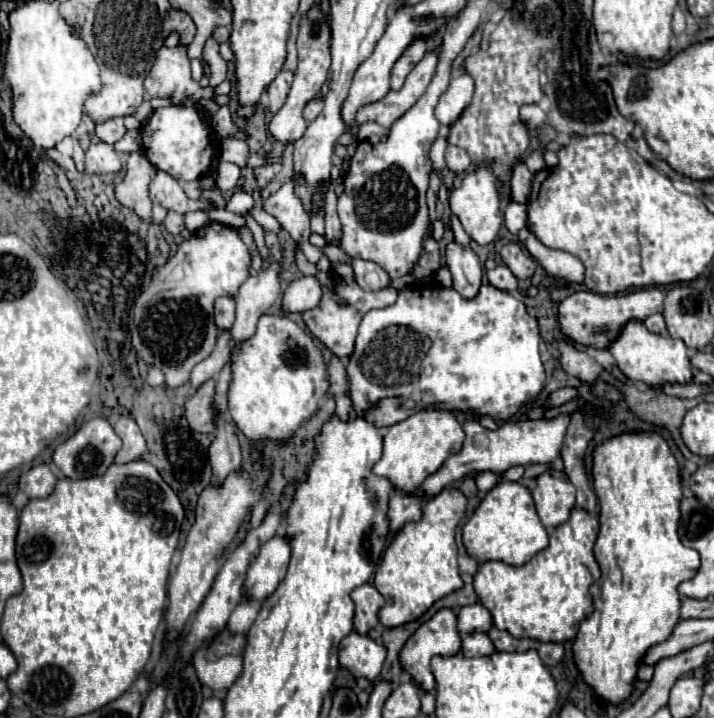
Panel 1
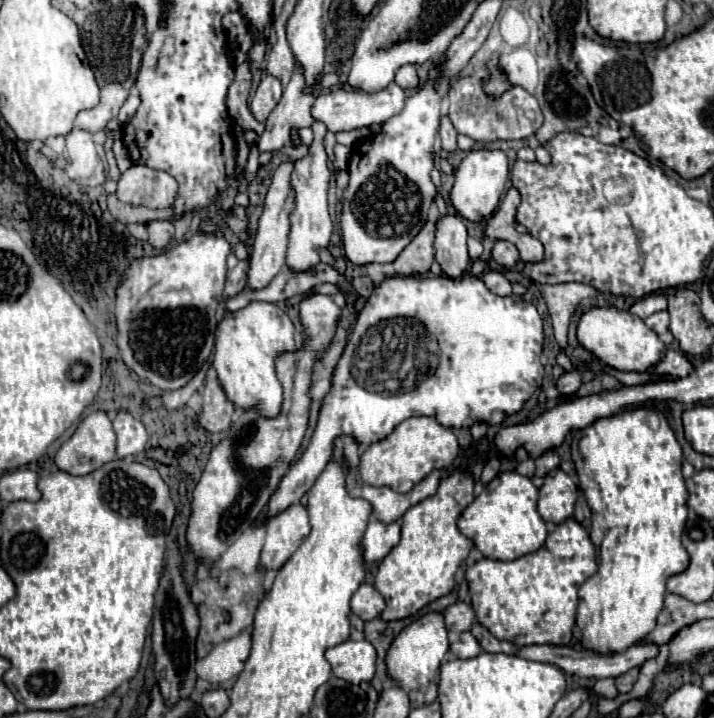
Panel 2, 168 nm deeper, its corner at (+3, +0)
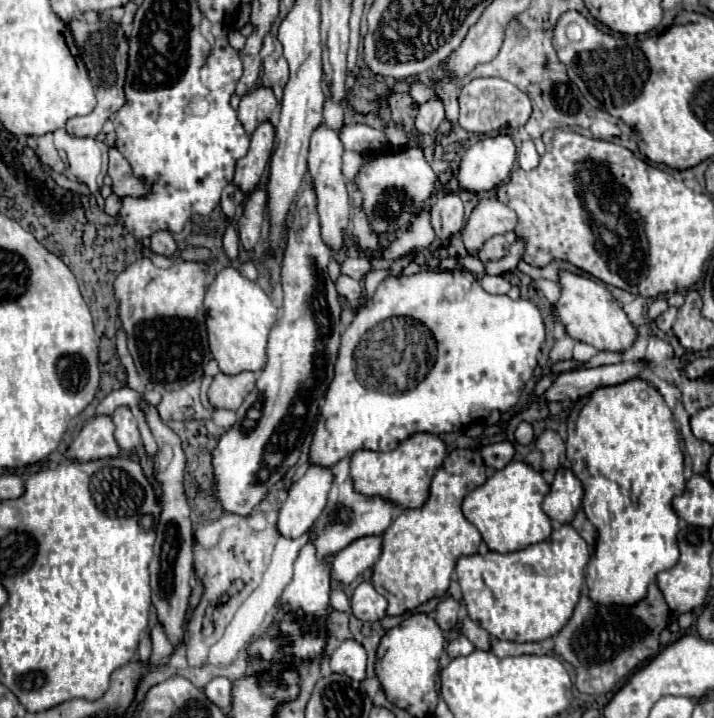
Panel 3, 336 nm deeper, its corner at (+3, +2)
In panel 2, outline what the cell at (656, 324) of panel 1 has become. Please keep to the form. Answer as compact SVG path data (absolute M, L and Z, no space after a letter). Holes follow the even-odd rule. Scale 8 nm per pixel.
M662 310L662 312L654 312L654 314L648 316L644 322L646 322L646 326L648 326L650 330L654 330L656 334L662 336L662 334L668 330L668 312L664 312L664 310Z

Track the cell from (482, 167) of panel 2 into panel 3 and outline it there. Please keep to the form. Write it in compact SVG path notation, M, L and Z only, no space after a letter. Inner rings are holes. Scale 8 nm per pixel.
M500 130L496 136L486 136L472 144L458 168L458 182L470 192L494 190L500 182L506 182L516 162L516 144L508 130Z

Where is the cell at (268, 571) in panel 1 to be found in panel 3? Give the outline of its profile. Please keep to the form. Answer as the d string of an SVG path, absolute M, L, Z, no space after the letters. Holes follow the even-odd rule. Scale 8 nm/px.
M310 464L306 474L288 490L288 498L280 508L278 532L288 538L300 538L320 518L326 508L326 498L332 488L332 470Z

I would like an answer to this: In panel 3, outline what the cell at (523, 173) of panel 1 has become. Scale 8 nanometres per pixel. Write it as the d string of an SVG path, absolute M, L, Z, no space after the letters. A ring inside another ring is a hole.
M494 196L480 198L478 206L472 210L462 230L466 252L470 256L478 256L478 250L488 238L496 234L506 234L514 230L514 226L516 226L516 214L508 206L504 206L502 202L496 202Z

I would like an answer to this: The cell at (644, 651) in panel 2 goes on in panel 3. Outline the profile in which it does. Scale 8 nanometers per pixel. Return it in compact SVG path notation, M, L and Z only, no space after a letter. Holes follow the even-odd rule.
M496 638L490 640L490 650L498 658L520 656L520 654L546 654L546 650L534 642L532 644L518 644L518 642L506 642L506 640L496 640Z

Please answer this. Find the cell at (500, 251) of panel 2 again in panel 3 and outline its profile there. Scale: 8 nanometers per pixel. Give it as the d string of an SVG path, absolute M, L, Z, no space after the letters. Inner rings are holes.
M494 236L494 238L490 238L490 240L482 246L482 250L480 250L480 260L482 260L482 262L500 260L500 258L504 258L504 256L508 254L508 248L510 248L510 244L508 244L508 240L506 240L504 236Z

